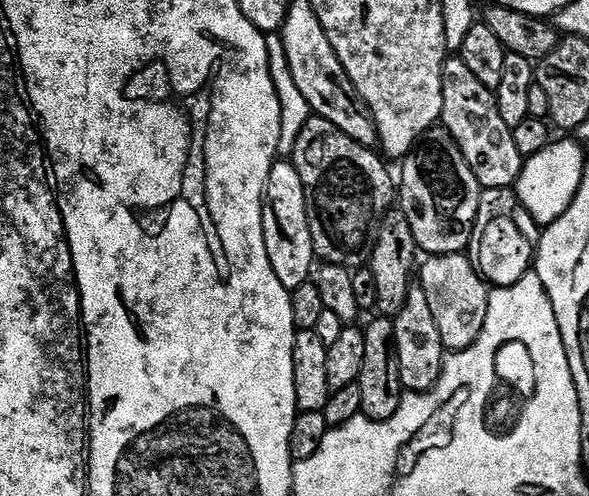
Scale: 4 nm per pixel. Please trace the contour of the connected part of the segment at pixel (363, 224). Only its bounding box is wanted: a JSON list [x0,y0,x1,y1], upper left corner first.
[290,114,398,270]

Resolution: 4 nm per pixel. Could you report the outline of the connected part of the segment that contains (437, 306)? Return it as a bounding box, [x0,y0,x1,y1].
[418,255,489,353]

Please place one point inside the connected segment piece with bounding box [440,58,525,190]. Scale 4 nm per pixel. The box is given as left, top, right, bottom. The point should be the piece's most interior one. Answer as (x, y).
(470, 114)

